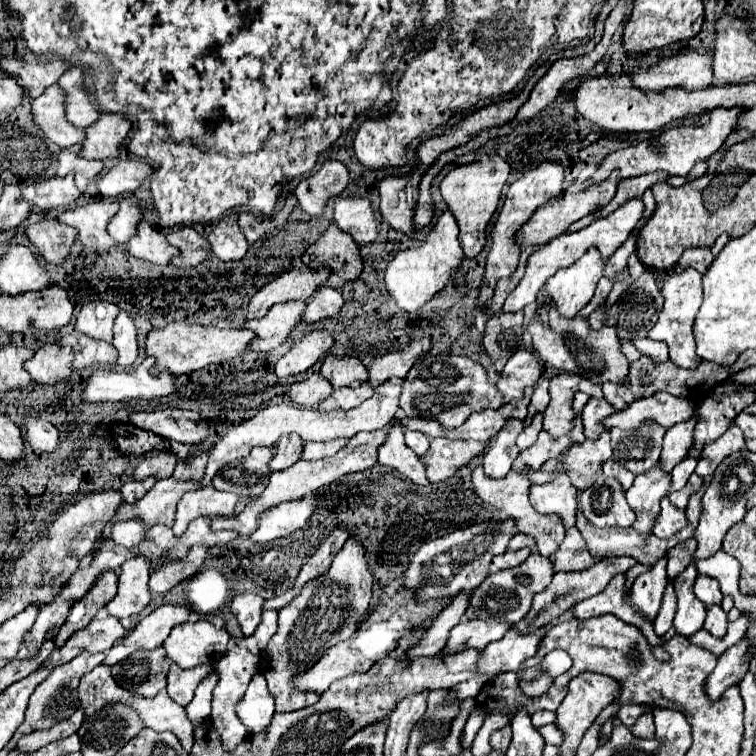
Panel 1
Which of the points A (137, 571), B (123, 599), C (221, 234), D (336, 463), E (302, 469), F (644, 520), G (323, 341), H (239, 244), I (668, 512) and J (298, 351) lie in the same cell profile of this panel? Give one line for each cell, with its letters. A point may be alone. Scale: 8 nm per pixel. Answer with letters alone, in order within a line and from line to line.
A B
C H
D E
F
G J
I

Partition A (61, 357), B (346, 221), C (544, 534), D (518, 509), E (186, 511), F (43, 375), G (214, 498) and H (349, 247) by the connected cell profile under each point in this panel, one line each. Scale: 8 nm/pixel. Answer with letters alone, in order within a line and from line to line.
A F
B
C D
E G
H

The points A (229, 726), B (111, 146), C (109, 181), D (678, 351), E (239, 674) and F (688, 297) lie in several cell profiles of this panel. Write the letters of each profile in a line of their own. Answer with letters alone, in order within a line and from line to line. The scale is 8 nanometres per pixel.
A E
B
C
D F

